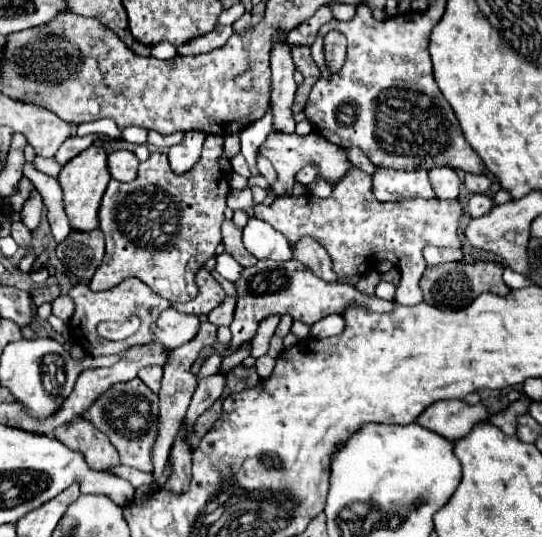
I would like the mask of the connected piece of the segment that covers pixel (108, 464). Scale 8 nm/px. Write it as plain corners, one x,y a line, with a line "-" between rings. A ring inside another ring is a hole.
83,417
71,421
69,425
63,423
61,427
57,427
55,437
69,449
81,451
87,465
95,471
109,471
111,467
119,465
119,453
111,445
109,437
95,429
95,425

